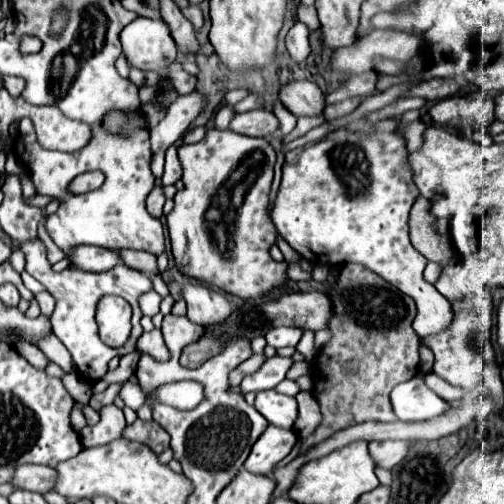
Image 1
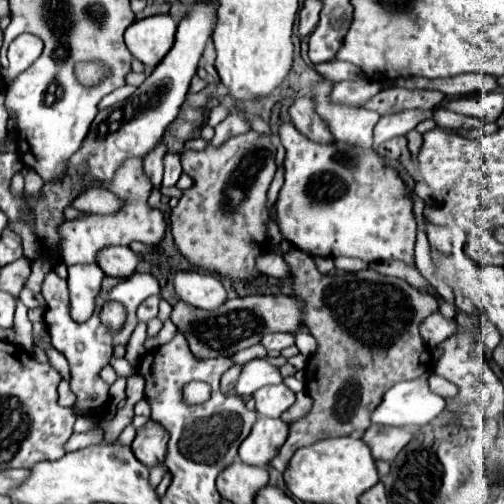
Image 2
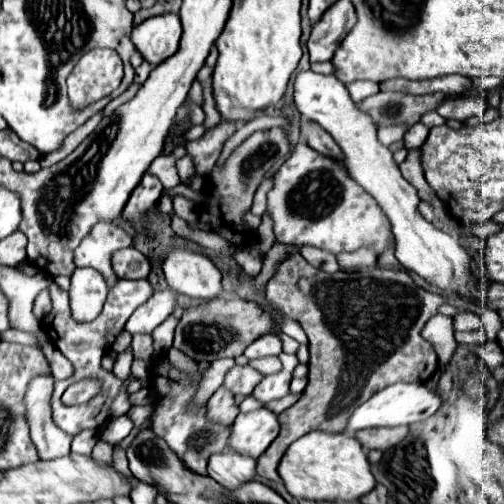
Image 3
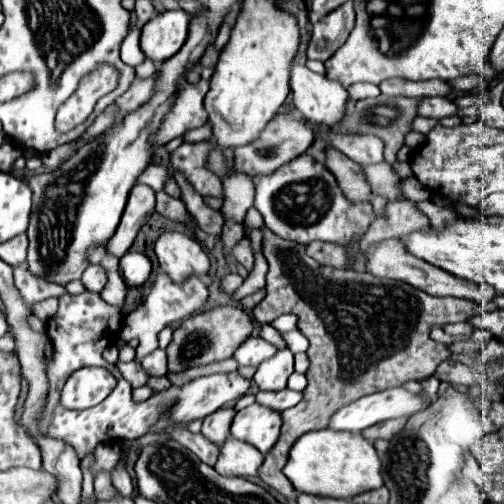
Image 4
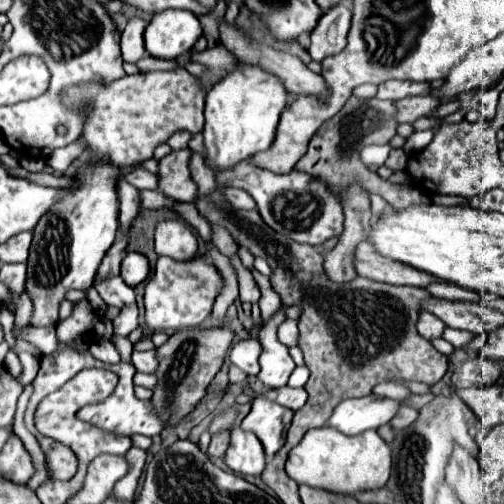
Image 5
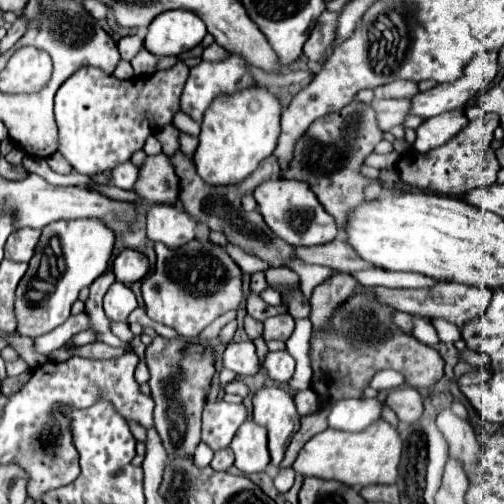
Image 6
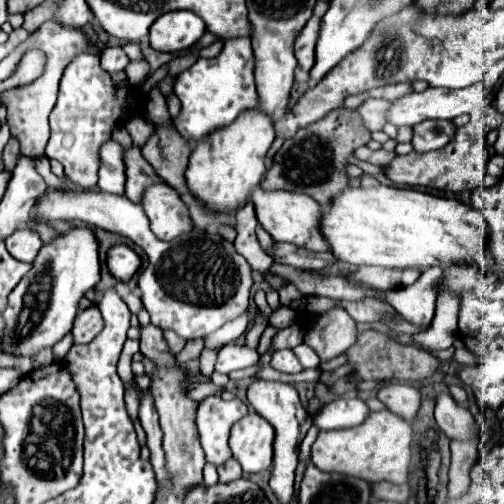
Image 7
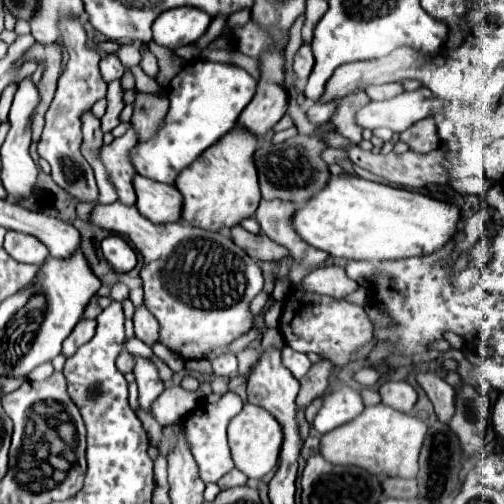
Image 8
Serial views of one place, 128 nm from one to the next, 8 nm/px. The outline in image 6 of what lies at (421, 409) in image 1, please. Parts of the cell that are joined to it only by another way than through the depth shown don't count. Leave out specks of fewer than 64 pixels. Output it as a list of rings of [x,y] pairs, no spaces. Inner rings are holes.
[[[376,398],[338,400],[328,412],[328,426],[334,430],[360,432],[380,418],[382,404]]]

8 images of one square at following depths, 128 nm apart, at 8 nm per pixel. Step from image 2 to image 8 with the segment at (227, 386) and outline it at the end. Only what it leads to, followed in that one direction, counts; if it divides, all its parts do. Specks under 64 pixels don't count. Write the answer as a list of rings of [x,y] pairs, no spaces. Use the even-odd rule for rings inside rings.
[[[232,470],[232,472],[228,472],[226,476],[222,476],[220,480],[218,480],[218,486],[220,486],[220,490],[228,490],[228,488],[236,488],[236,486],[244,486],[246,484],[246,476],[240,472],[240,470]]]

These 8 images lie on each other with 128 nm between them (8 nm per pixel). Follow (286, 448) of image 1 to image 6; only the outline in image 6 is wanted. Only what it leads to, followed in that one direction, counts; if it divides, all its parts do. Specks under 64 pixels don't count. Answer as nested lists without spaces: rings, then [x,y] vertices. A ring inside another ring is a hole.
[[[260,388],[254,398],[254,420],[268,428],[270,464],[280,468],[288,440],[300,428],[300,414],[296,410],[292,394],[282,388]]]

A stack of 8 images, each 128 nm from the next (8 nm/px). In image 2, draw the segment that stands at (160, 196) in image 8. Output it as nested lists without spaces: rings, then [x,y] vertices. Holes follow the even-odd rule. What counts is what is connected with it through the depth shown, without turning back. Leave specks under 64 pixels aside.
[[[178,270],[174,274],[174,288],[180,300],[204,310],[214,310],[226,300],[220,278],[208,270]]]

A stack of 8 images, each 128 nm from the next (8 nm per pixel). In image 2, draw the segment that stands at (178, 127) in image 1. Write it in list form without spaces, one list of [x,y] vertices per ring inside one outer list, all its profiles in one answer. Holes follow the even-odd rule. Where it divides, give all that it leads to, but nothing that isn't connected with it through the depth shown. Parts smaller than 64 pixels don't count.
[[[158,144],[144,160],[144,174],[152,182],[154,188],[158,188],[162,184],[162,170],[164,170],[162,158],[164,158],[164,154],[166,154],[166,148],[162,144]]]

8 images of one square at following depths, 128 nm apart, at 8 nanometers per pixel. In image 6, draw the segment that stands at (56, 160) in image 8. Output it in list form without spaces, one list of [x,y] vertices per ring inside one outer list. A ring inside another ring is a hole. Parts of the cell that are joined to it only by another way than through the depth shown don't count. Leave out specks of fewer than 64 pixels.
[[[184,62],[136,80],[116,80],[100,68],[80,68],[56,92],[58,152],[84,176],[96,176],[130,160],[132,152],[142,150],[146,138],[158,126],[172,122],[172,116],[180,108],[180,92],[186,78],[188,66]]]

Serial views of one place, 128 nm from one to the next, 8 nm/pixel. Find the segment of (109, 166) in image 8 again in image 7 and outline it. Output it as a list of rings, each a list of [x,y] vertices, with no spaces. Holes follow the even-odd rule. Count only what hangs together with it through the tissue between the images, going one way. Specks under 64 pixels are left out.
[[[130,146],[124,148],[124,166],[126,166],[126,196],[132,202],[140,202],[142,200],[142,192],[146,186],[160,182],[160,178],[156,176],[154,168],[142,158],[138,146]]]

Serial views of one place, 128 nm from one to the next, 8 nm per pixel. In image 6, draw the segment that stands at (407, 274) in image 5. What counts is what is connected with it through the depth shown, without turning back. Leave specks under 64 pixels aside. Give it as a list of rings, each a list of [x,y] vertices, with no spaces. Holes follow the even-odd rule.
[[[332,240],[322,246],[296,246],[294,256],[306,264],[320,264],[330,266],[340,272],[358,272],[372,268],[368,262],[364,262],[356,252],[342,240]]]

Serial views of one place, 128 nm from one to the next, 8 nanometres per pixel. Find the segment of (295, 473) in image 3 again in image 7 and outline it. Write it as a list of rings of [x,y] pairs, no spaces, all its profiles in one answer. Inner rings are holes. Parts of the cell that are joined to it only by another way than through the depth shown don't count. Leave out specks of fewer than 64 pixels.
[[[390,410],[370,412],[368,418],[354,428],[320,432],[312,444],[312,464],[324,472],[342,472],[368,482],[408,482],[410,468],[410,446],[412,446],[412,424],[404,418],[392,414]]]

